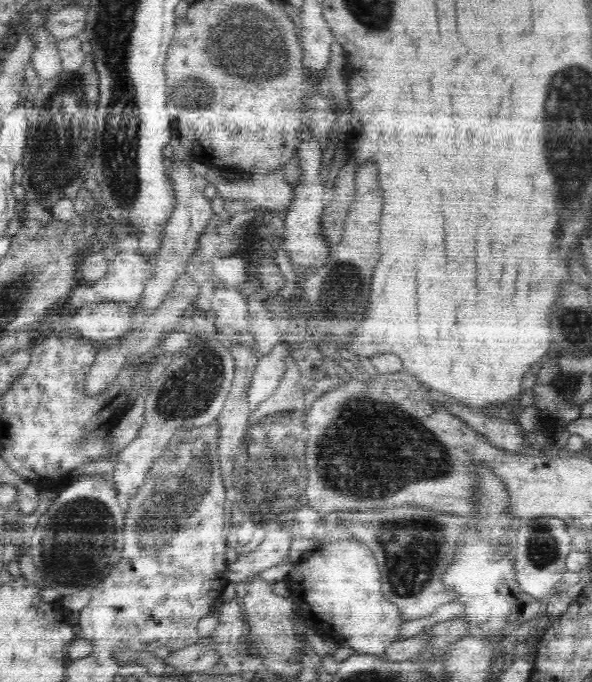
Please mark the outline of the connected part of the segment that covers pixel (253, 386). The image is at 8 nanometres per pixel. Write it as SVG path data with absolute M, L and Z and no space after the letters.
M277 343L272 352L259 355L252 382L248 387L247 406L258 407L274 394L285 371L285 358L291 355L292 349L286 343Z

